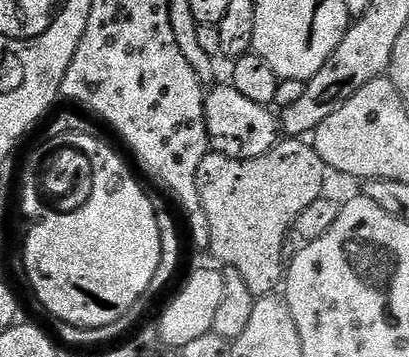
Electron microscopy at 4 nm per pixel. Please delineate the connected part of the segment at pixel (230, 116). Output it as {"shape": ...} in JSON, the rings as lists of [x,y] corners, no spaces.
{"shape":[[[218,84],[206,93],[205,102],[205,122],[212,149],[234,160],[261,158],[261,154],[275,147],[281,139],[278,115],[274,111],[271,113],[272,109],[268,105],[245,98],[245,94],[241,94],[241,90],[237,90],[234,84]]]}

